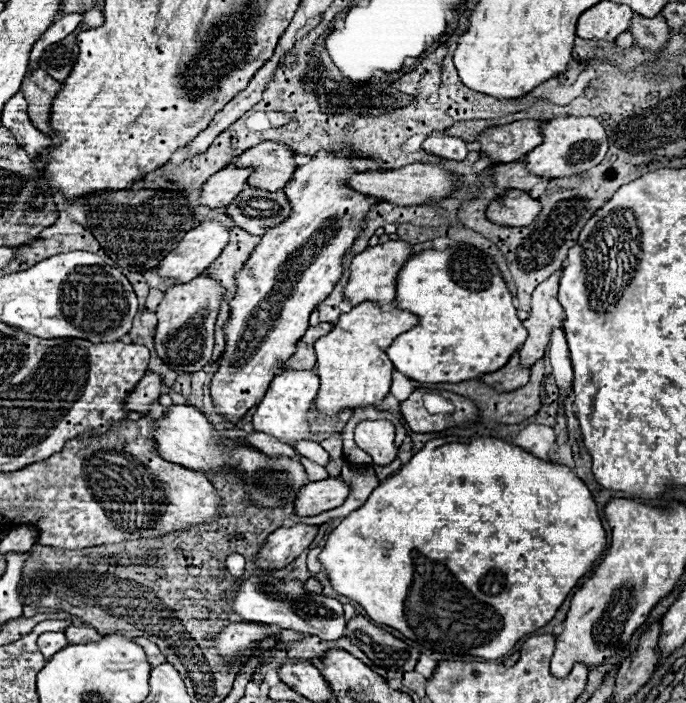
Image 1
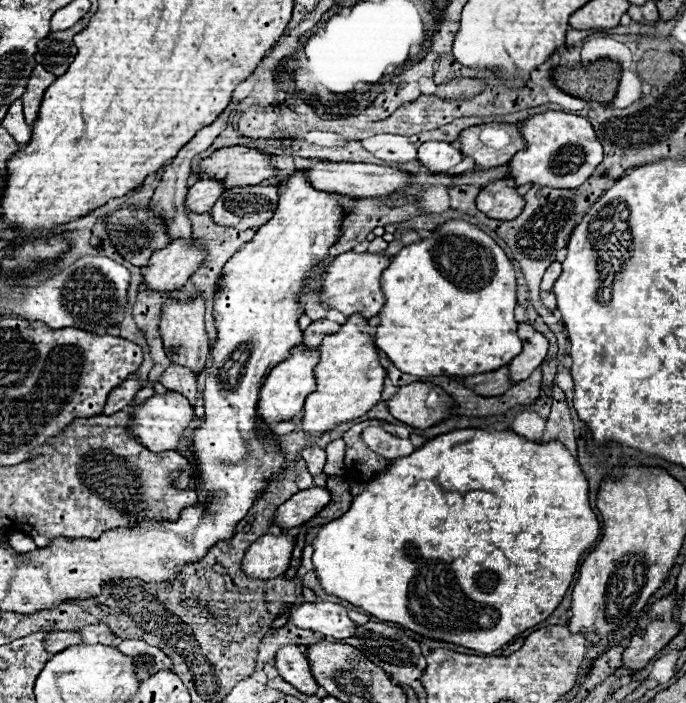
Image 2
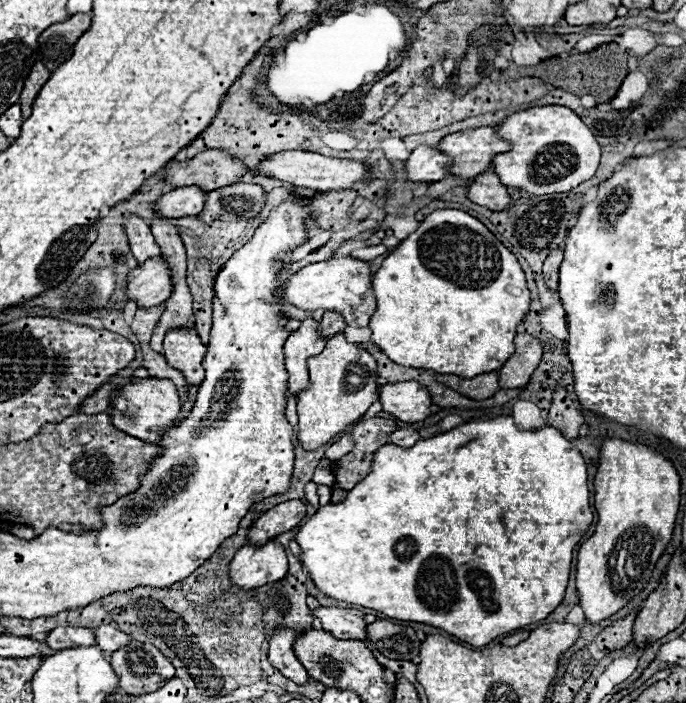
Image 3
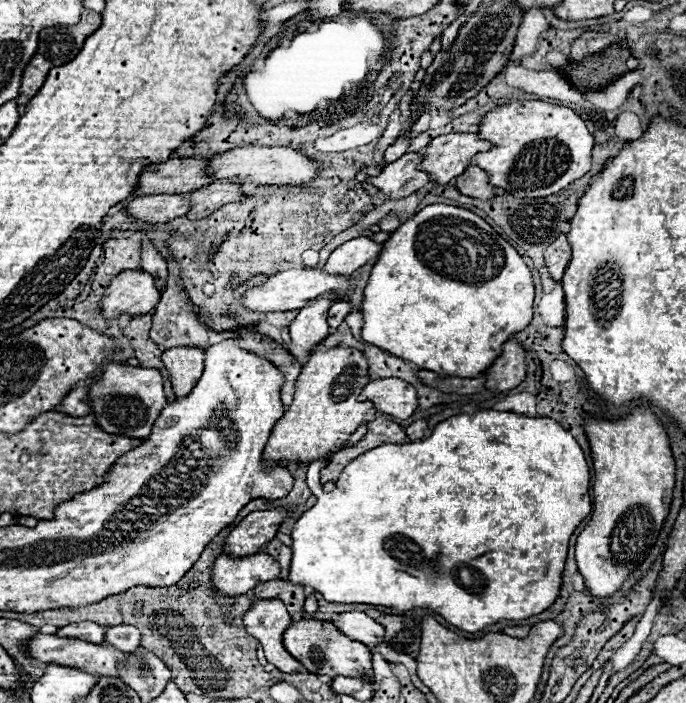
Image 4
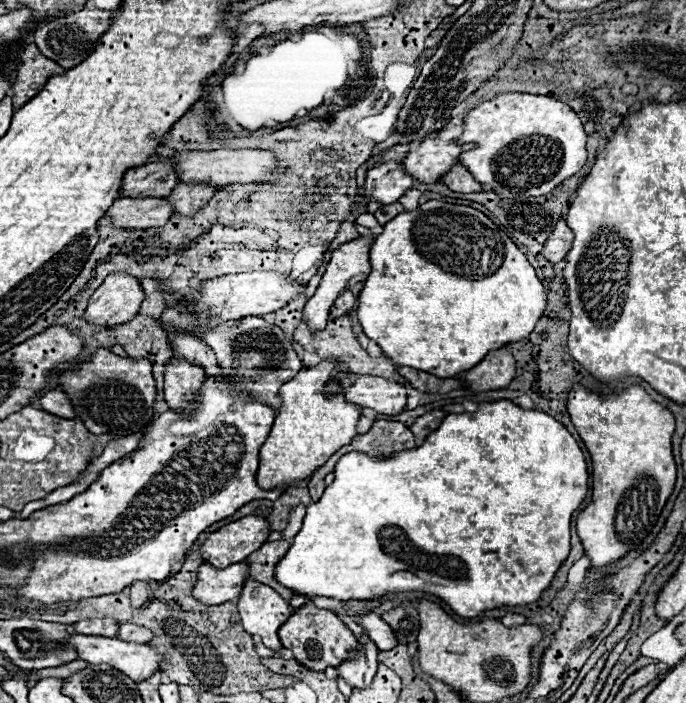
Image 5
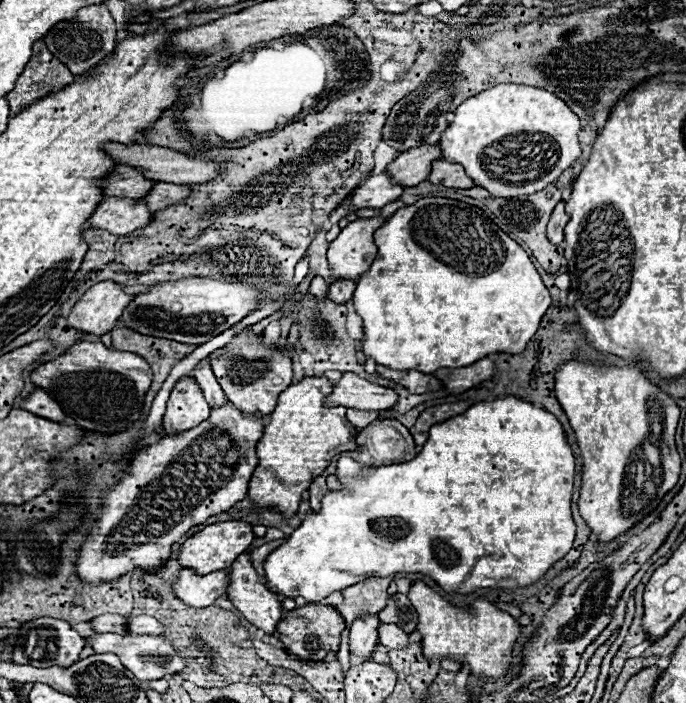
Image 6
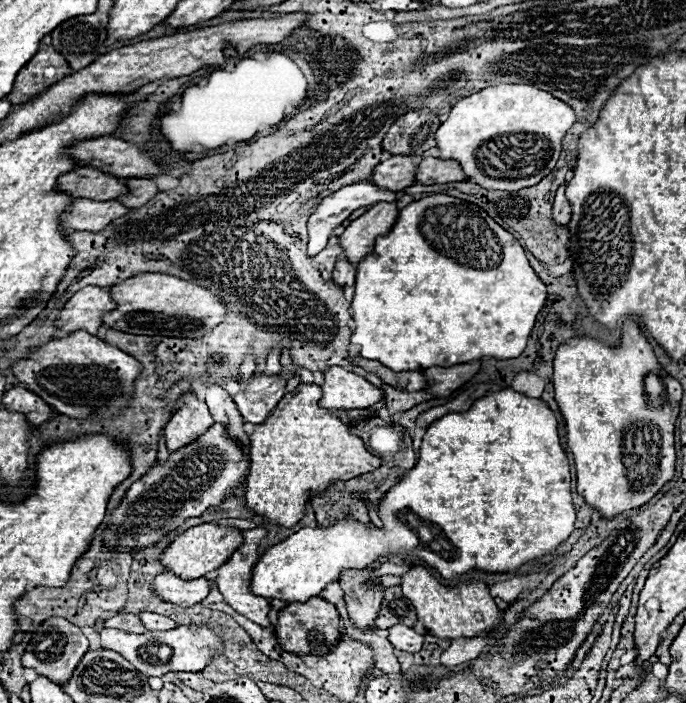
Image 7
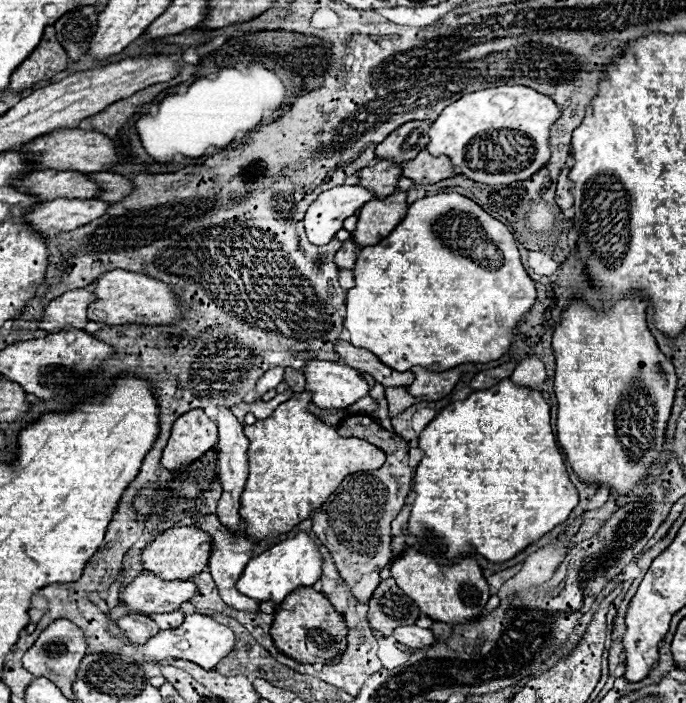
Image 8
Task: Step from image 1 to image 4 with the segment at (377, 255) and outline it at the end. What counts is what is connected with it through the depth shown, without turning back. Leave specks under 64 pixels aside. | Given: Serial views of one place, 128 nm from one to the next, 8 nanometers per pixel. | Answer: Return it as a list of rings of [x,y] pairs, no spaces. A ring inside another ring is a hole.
[[[294,268],[294,270],[286,270],[268,278],[262,286],[250,288],[242,296],[242,304],[254,312],[288,312],[288,310],[300,310],[308,306],[308,302],[324,294],[334,294],[336,300],[352,304],[350,296],[354,290],[356,290],[356,280],[352,276],[326,274],[324,268]],[[352,306],[352,312],[346,316],[346,322],[348,322],[348,326],[352,328],[352,334],[354,334],[354,336],[360,336],[360,328],[362,328],[362,310]]]

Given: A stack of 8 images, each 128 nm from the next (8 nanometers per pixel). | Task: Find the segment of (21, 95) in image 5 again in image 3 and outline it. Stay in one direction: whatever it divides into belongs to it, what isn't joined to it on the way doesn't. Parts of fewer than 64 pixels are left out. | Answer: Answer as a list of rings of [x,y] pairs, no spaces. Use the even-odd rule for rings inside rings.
[[[40,62],[34,64],[30,76],[26,78],[22,96],[20,96],[20,106],[22,106],[22,116],[24,116],[24,118],[30,116],[30,112],[32,112],[32,104],[34,104],[34,100],[36,100],[40,88],[48,82],[50,74],[52,74],[52,72],[50,72],[44,64],[40,64]]]

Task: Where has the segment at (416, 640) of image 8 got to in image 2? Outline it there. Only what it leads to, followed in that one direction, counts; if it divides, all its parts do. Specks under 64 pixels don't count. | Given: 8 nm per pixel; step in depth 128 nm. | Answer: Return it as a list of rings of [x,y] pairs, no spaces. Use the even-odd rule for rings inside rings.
[[[302,602],[300,606],[296,604],[286,604],[286,606],[288,606],[288,622],[292,622],[296,628],[312,630],[330,640],[342,640],[342,638],[354,636],[356,624],[348,618],[346,608],[336,602]]]

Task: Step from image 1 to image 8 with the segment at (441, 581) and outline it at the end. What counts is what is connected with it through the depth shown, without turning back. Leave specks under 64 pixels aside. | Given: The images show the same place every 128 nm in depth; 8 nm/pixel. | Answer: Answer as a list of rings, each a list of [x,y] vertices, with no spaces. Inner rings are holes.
[[[508,378],[498,382],[496,386],[482,390],[482,392],[474,392],[470,394],[466,400],[462,402],[454,402],[448,408],[444,408],[422,432],[420,432],[420,450],[424,450],[424,458],[418,464],[416,476],[414,476],[414,492],[416,498],[412,502],[412,510],[410,510],[410,518],[408,518],[408,534],[416,536],[420,542],[420,548],[432,556],[436,556],[442,564],[454,562],[458,558],[464,558],[466,554],[476,554],[482,556],[484,560],[496,564],[496,562],[506,562],[512,560],[518,552],[522,552],[526,546],[534,544],[536,540],[540,540],[544,534],[552,532],[558,524],[564,524],[570,516],[570,512],[576,508],[578,504],[578,492],[574,488],[574,484],[568,478],[568,470],[564,464],[564,454],[560,450],[560,446],[556,444],[556,436],[552,432],[552,424],[550,424],[550,404],[548,400],[542,396],[542,392],[538,390],[530,390],[530,388],[522,388],[512,384]],[[298,532],[294,538],[284,540],[270,550],[254,556],[248,566],[244,568],[244,574],[238,580],[238,590],[256,602],[272,600],[280,604],[290,592],[302,588],[302,586],[314,586],[322,576],[322,552],[320,546],[306,534]]]

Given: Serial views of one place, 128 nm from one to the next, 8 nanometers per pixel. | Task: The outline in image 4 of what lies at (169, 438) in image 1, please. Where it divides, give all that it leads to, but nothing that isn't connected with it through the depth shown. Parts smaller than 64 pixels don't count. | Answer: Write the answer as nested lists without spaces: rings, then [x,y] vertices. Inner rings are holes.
[[[108,364],[104,368],[102,378],[90,388],[90,406],[98,420],[98,424],[110,434],[122,434],[130,438],[148,438],[152,434],[152,426],[156,416],[166,406],[164,382],[160,370],[154,368],[134,368],[124,364]]]

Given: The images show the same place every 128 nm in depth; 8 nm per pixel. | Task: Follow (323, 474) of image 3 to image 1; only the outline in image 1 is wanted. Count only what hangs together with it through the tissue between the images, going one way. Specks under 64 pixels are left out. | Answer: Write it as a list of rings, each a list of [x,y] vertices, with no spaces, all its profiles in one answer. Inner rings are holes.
[[[302,442],[302,444],[298,444],[298,454],[300,454],[300,456],[306,456],[306,458],[310,458],[312,462],[322,464],[322,466],[326,466],[326,464],[330,462],[330,454],[328,454],[326,450],[322,450],[322,446],[316,444],[316,442]]]

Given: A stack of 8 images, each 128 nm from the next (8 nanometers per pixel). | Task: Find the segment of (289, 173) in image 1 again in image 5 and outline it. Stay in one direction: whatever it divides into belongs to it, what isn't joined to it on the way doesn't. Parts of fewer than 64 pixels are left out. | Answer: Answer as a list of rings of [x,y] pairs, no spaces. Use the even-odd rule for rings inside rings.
[[[152,162],[130,168],[122,180],[122,196],[158,196],[166,198],[180,184],[174,162]]]

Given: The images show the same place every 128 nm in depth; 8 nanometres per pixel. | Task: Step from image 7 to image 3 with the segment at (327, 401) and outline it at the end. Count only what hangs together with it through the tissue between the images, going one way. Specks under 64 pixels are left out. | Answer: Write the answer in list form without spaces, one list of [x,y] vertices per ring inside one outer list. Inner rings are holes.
[[[412,380],[380,386],[380,402],[384,412],[402,422],[422,422],[434,414],[428,388]]]

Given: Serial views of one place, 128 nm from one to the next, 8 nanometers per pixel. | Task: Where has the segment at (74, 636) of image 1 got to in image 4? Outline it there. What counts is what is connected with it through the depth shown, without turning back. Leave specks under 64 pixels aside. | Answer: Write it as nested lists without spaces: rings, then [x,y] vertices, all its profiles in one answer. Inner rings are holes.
[[[126,624],[110,626],[106,630],[104,644],[114,646],[114,648],[118,648],[122,652],[134,652],[134,648],[138,648],[138,644],[140,644],[140,632],[138,632],[138,628],[126,626]]]

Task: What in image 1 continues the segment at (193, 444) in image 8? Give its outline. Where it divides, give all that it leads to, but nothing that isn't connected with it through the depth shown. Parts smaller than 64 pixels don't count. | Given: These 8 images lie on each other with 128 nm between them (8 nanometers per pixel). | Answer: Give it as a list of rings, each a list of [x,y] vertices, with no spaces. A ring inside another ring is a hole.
[[[200,274],[192,282],[174,284],[164,292],[162,302],[158,304],[156,316],[156,334],[154,344],[158,356],[174,372],[198,372],[202,370],[212,356],[214,346],[214,324],[220,310],[220,302],[226,298],[226,288],[208,274]]]

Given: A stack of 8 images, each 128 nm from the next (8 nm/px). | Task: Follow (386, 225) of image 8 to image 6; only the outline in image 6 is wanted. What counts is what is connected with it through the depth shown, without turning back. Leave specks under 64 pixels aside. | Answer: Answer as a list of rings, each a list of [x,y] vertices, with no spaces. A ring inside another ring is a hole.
[[[358,218],[350,222],[328,248],[330,278],[336,280],[358,280],[376,258],[374,232],[384,224],[384,218]]]

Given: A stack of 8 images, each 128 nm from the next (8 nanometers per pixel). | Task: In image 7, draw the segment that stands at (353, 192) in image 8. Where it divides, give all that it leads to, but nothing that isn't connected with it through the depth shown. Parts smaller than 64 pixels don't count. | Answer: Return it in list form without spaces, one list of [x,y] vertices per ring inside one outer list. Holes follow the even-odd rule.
[[[358,182],[340,188],[332,196],[326,196],[316,212],[308,220],[308,256],[316,256],[328,242],[332,230],[342,224],[354,210],[372,206],[378,202],[394,202],[398,196],[392,190],[382,190],[374,182]]]

